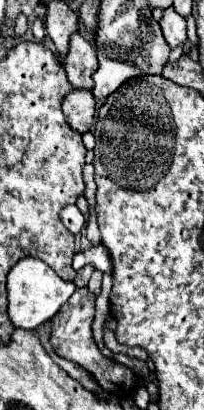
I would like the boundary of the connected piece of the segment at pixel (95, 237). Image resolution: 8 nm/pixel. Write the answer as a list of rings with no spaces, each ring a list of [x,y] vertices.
[[[89,209],[88,211],[88,222],[86,224],[86,236],[92,245],[97,245],[100,243],[100,233],[97,223],[97,212],[96,210]]]

